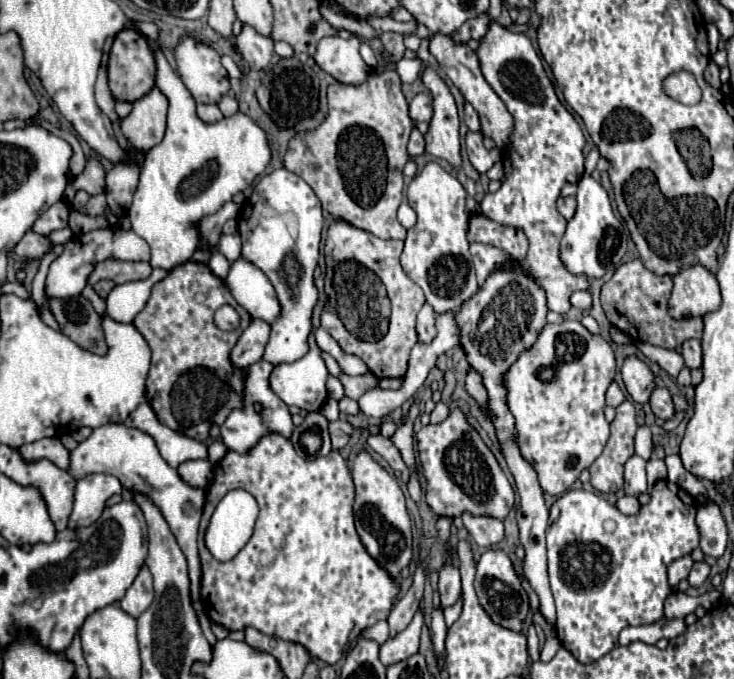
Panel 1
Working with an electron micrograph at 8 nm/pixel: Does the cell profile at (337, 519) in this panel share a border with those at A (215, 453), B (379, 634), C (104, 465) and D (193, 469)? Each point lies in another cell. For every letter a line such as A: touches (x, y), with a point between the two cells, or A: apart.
A: touches (221, 458)
B: touches (372, 625)
C: touches (197, 545)
D: touches (211, 478)

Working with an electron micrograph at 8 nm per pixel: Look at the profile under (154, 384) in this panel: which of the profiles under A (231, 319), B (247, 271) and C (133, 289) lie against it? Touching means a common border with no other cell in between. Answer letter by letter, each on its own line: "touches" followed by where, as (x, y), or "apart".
A: touches (236, 312)
B: touches (236, 300)
C: touches (149, 296)

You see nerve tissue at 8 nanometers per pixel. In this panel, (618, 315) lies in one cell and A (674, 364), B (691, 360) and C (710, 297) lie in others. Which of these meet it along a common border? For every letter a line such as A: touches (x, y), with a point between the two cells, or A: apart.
A: touches (655, 345)
B: touches (688, 339)
C: touches (667, 305)

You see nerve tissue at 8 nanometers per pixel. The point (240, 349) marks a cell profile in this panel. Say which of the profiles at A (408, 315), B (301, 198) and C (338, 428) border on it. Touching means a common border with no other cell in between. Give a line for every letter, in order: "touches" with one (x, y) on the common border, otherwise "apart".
A: apart
B: touches (268, 340)
C: apart

